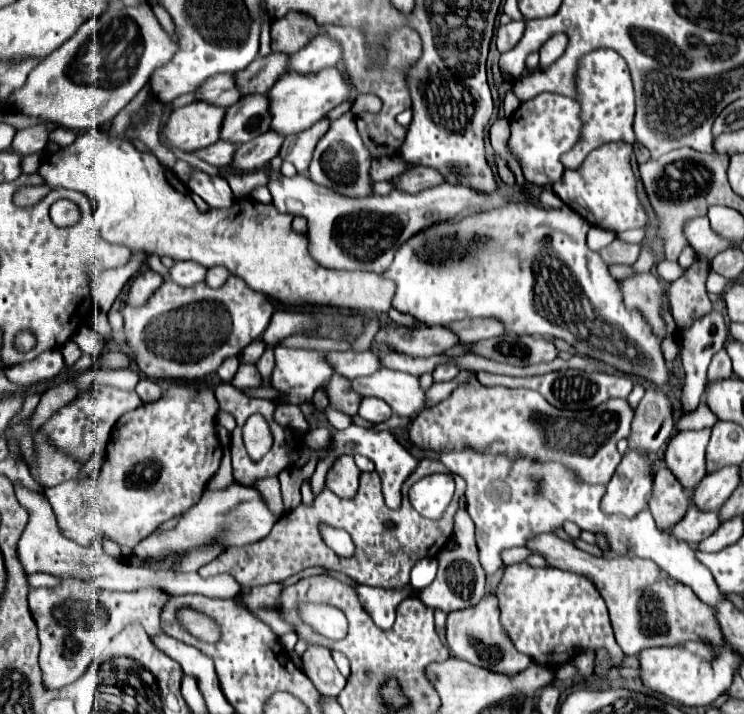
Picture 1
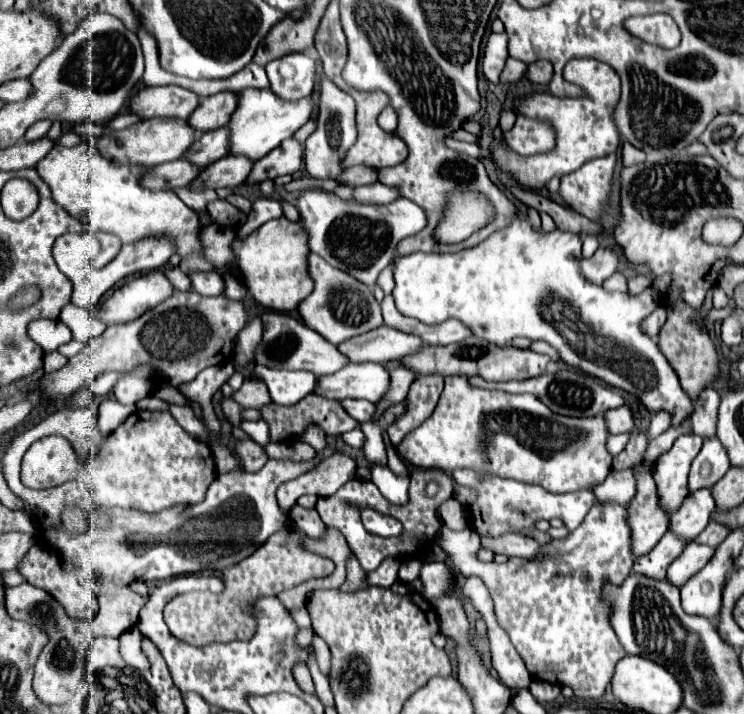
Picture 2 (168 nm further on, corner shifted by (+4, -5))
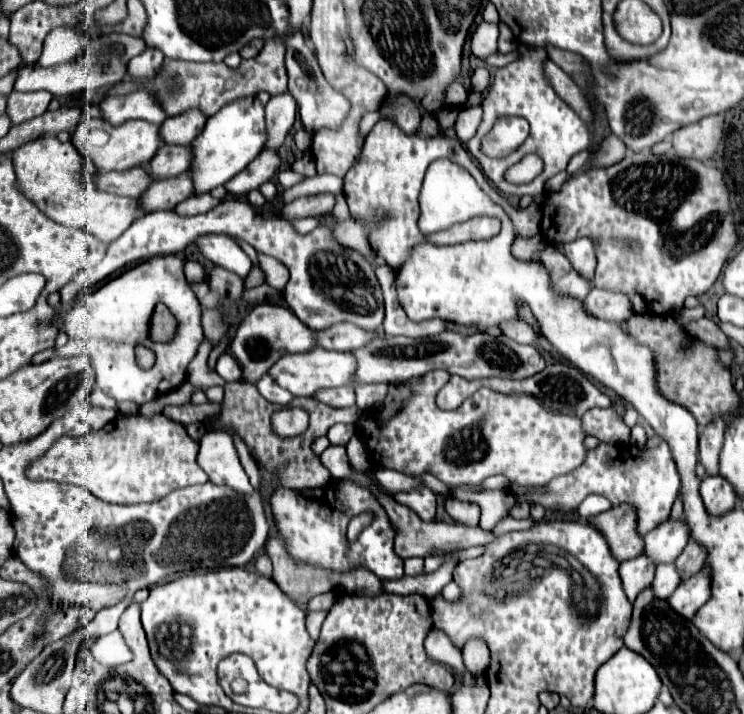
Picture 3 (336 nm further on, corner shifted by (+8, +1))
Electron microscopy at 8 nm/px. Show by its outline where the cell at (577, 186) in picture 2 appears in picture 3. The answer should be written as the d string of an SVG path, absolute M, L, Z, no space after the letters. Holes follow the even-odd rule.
M584 150L584 152L580 152L580 154L576 154L572 160L570 160L570 164L568 164L568 168L566 168L566 172L572 176L572 174L576 174L586 162L588 162L588 158L590 158L590 152L588 150Z

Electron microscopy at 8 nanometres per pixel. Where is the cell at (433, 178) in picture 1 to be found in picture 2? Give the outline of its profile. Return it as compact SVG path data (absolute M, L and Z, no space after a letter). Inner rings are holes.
M380 182L368 184L368 186L358 186L354 188L354 194L350 198L350 202L358 202L358 204L388 204L392 200L396 200L400 194L394 188L388 188Z

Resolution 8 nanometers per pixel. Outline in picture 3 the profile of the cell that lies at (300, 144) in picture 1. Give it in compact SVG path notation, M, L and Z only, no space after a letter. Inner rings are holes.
M264 150L264 154L260 154L260 158L254 158L240 174L236 174L224 186L234 196L248 194L248 192L256 190L260 184L272 180L274 174L278 172L280 164L282 164L282 156L278 150Z

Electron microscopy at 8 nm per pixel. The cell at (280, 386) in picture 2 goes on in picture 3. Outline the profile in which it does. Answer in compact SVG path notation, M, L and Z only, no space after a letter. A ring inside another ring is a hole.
M264 374L254 386L258 388L258 392L260 392L268 402L274 402L274 404L284 404L284 406L288 406L288 404L292 402L292 398L294 398L288 390L280 388L280 386L272 380L270 374Z

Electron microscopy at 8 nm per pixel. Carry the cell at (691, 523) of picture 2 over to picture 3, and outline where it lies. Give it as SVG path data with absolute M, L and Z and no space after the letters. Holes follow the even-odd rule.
M680 516L678 520L666 518L644 536L644 542L646 542L644 552L656 564L674 562L682 554L688 540L690 540L690 528L684 516Z

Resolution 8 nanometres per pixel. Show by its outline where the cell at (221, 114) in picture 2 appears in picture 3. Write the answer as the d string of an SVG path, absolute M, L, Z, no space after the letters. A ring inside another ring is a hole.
M190 108L162 124L162 138L166 144L190 144L202 132L206 120L208 116L200 108Z

